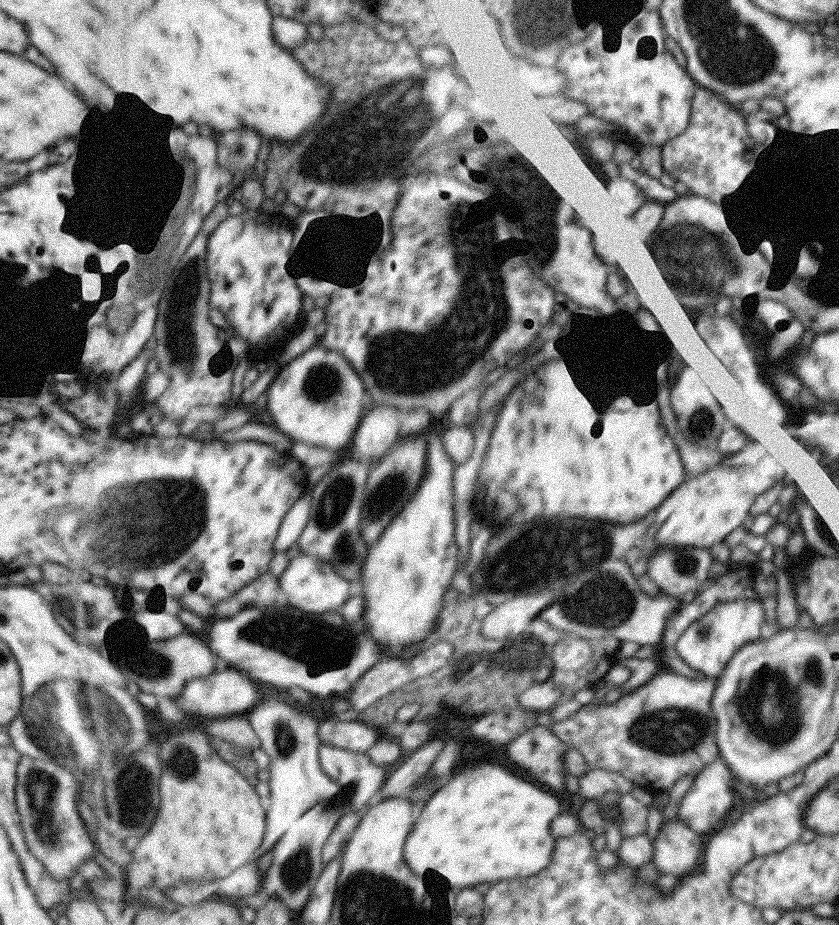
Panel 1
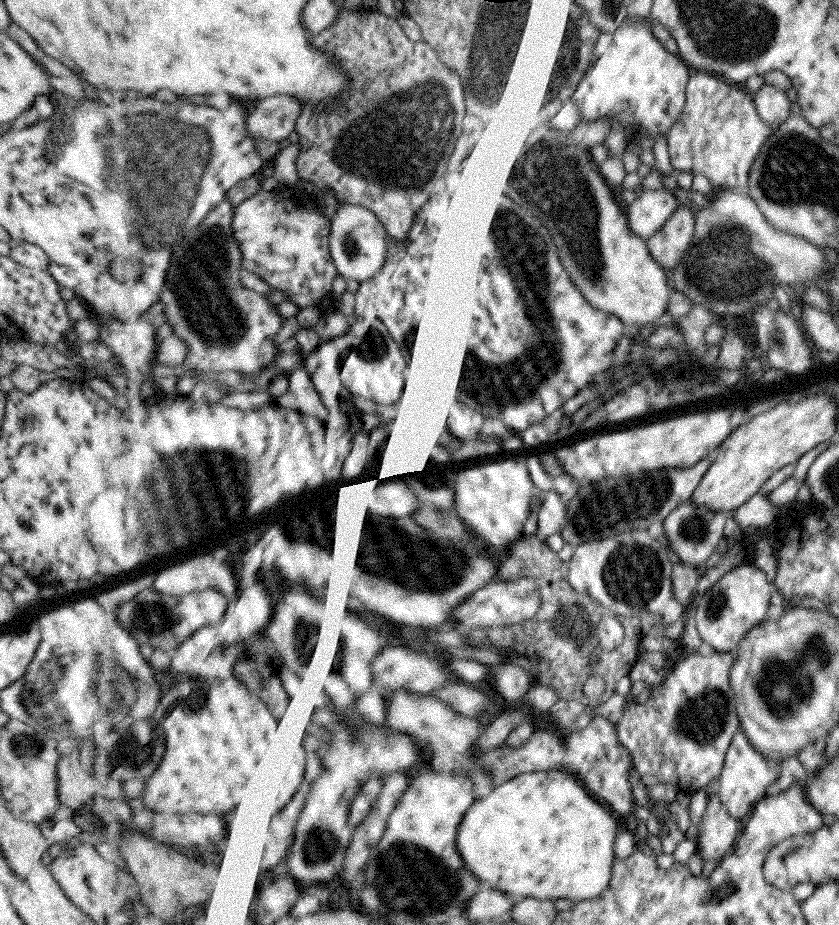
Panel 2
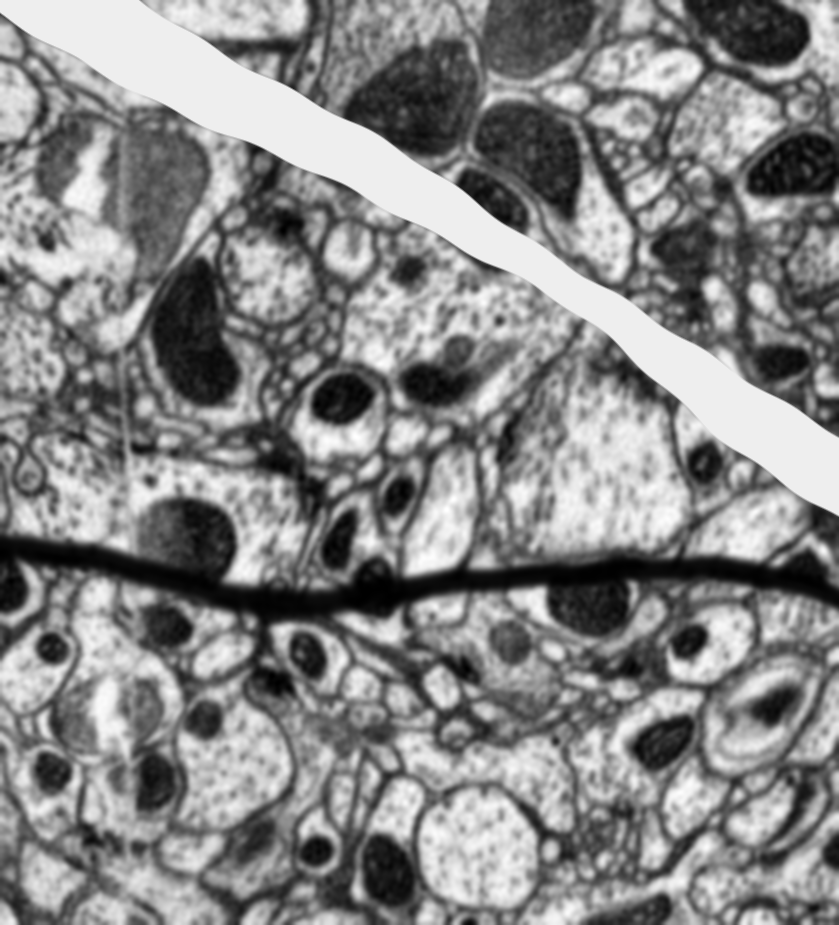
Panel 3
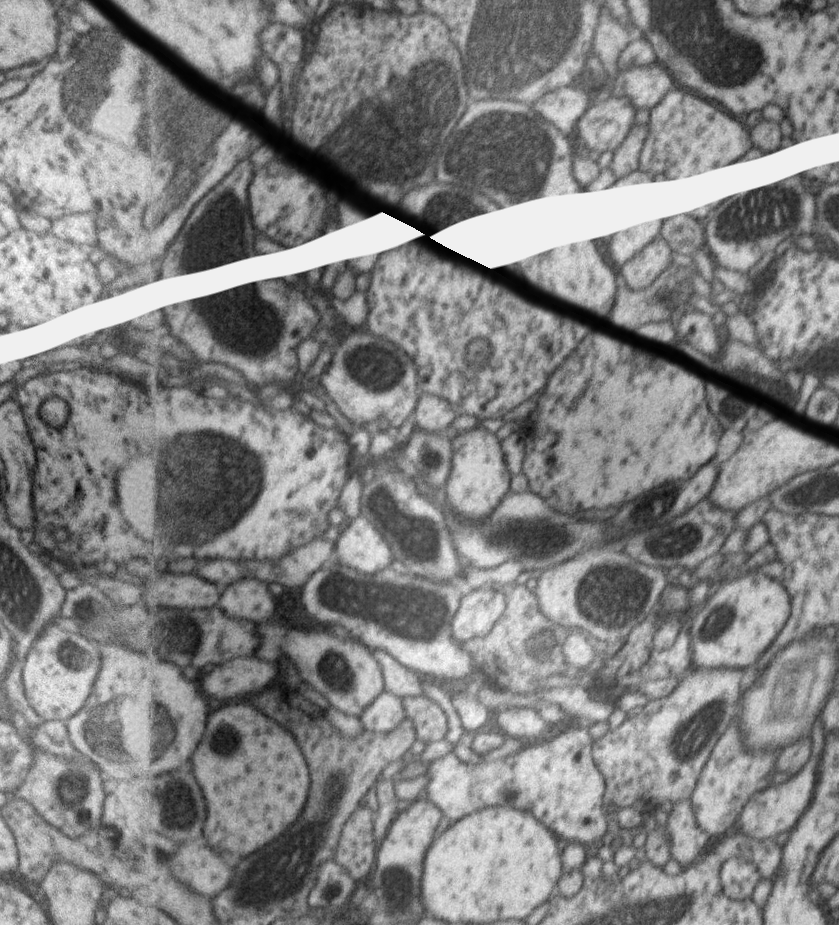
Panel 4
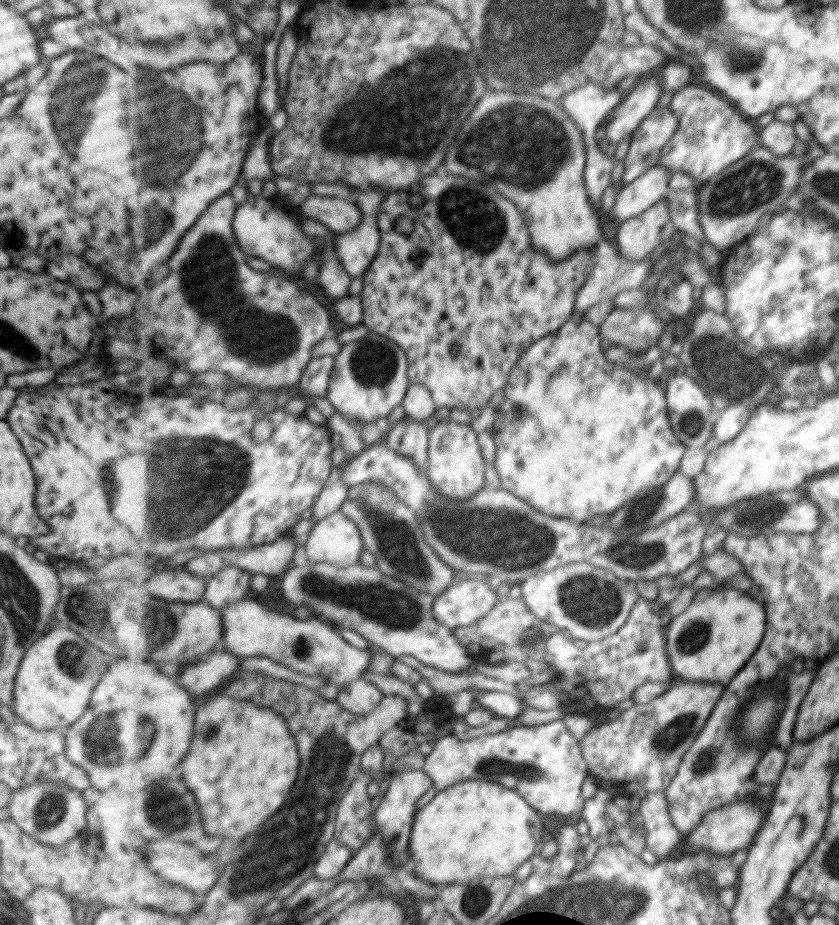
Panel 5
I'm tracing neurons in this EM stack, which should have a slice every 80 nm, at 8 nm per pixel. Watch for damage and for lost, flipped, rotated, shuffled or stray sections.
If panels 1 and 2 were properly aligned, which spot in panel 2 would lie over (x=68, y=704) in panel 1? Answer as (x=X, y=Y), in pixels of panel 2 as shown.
(x=77, y=672)

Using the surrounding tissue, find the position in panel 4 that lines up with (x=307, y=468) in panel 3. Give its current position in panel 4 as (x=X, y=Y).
(x=348, y=421)

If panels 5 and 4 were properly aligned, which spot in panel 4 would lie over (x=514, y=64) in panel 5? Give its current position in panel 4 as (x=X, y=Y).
(x=496, y=69)

